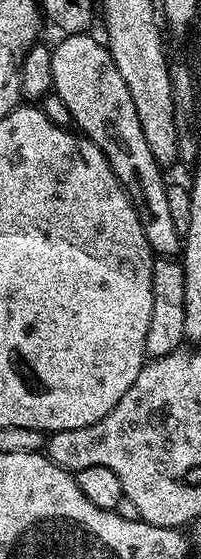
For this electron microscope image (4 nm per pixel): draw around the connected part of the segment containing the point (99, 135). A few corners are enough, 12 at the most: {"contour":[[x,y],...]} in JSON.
{"contour":[[91,33],[51,53],[53,91],[102,149],[152,252],[181,227],[133,93]]}

